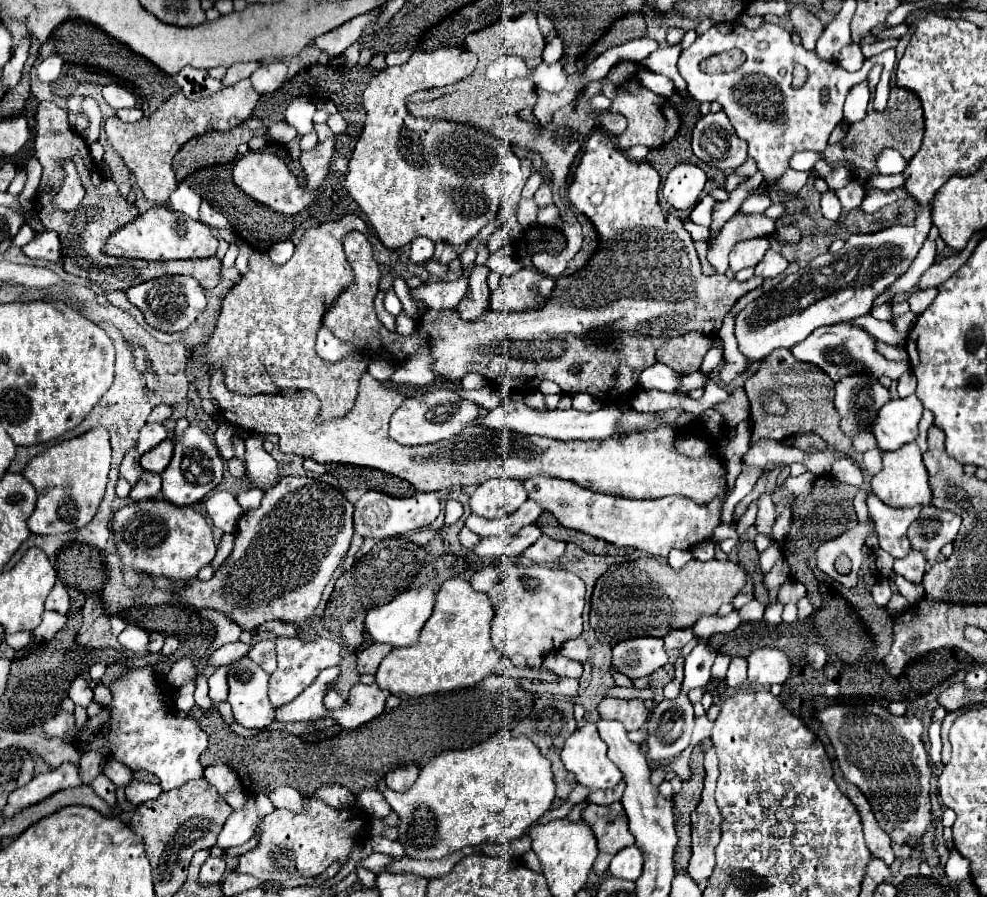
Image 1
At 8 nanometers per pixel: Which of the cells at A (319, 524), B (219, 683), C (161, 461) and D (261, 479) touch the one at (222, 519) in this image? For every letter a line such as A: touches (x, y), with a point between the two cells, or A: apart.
A: touches (237, 522)
B: apart
C: apart
D: apart

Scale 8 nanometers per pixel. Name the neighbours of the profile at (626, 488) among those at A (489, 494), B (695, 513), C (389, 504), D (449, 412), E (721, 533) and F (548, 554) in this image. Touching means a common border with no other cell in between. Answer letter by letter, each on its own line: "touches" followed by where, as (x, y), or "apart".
A: touches (499, 477)
B: touches (623, 496)
C: touches (430, 491)
D: touches (422, 444)
E: apart
F: apart

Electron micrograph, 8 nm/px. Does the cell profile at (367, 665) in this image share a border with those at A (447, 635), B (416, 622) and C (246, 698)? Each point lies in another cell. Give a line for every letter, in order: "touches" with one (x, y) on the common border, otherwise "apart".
A: touches (382, 660)
B: touches (384, 642)
C: apart

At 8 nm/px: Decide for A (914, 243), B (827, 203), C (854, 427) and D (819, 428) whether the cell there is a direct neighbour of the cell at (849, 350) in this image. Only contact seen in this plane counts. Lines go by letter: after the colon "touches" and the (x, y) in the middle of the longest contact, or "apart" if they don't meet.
A: touches (815, 329)
B: apart
C: touches (857, 374)
D: touches (828, 375)

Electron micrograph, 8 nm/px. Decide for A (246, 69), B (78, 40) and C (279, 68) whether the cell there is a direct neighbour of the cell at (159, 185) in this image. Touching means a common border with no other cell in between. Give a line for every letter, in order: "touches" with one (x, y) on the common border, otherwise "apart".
A: touches (237, 81)
B: touches (157, 107)
C: touches (253, 87)

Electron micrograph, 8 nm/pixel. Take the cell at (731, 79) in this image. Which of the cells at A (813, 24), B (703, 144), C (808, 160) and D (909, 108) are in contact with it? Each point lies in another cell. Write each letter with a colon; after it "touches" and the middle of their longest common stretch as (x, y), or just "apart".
A: touches (805, 47)
B: touches (735, 132)
C: touches (799, 151)
D: touches (872, 68)

